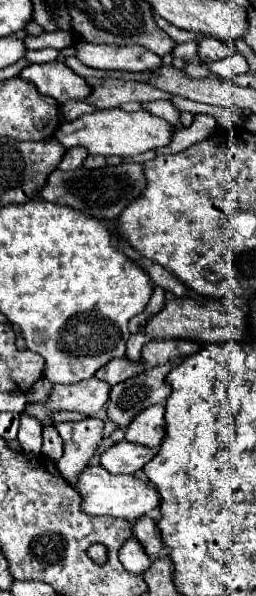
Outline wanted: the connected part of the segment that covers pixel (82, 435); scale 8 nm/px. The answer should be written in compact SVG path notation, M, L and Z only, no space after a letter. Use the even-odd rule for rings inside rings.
M85 417L83 421L59 423L57 429L65 441L65 455L59 461L59 471L73 485L79 471L89 463L97 443L103 439L103 421Z

